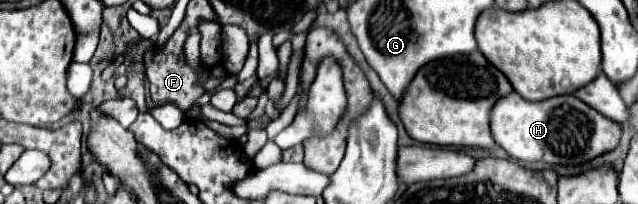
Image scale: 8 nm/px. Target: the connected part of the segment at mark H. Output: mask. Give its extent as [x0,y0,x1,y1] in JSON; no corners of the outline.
[491,91,621,165]

